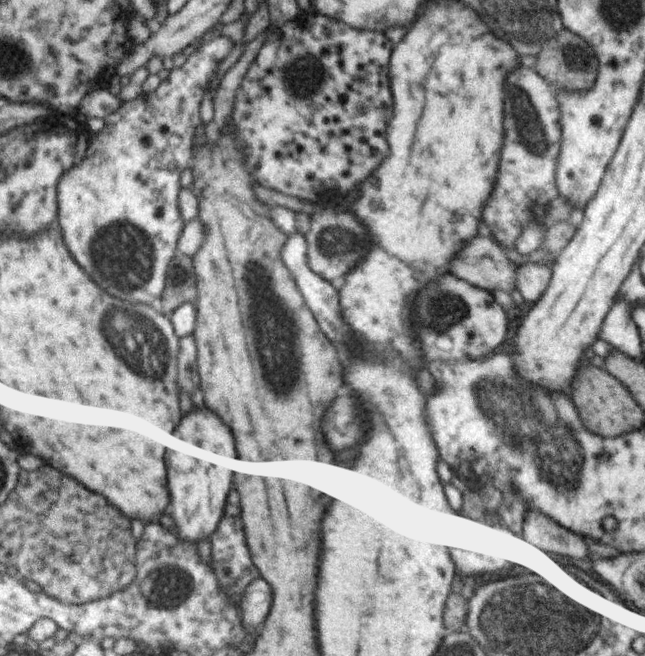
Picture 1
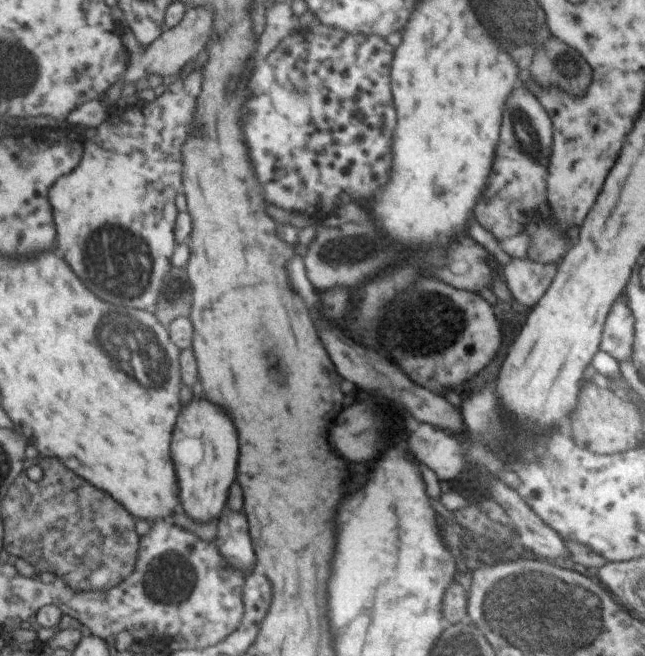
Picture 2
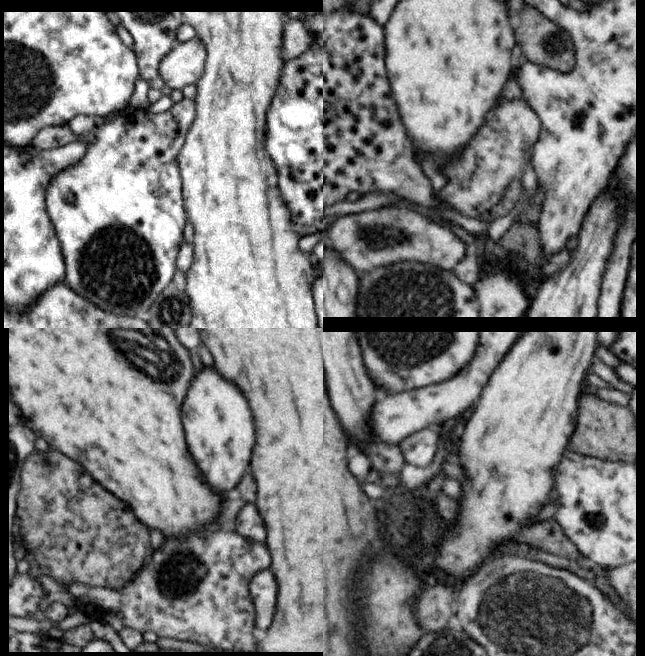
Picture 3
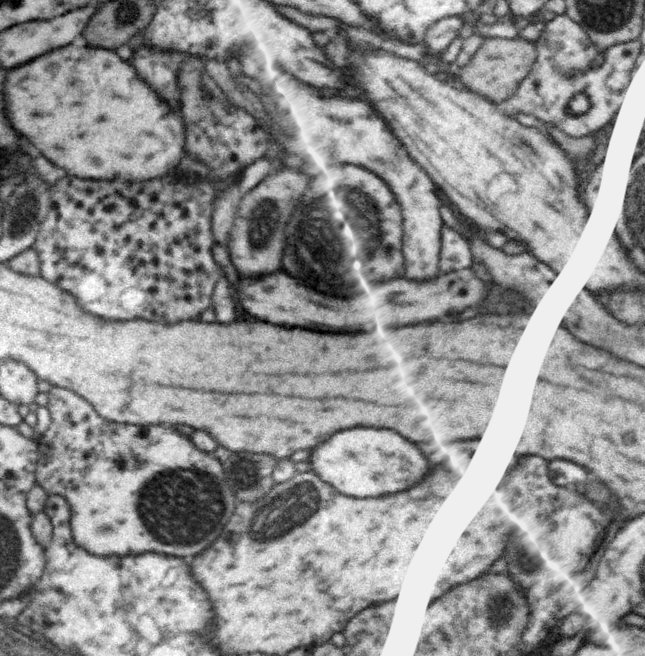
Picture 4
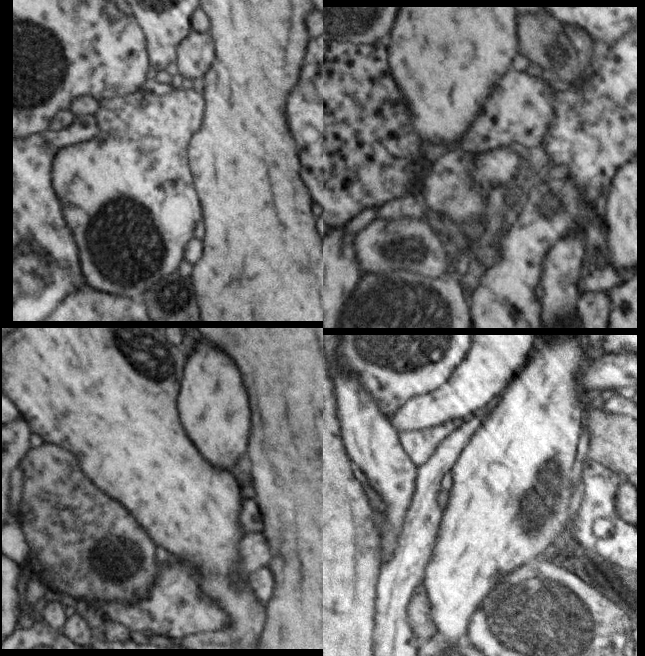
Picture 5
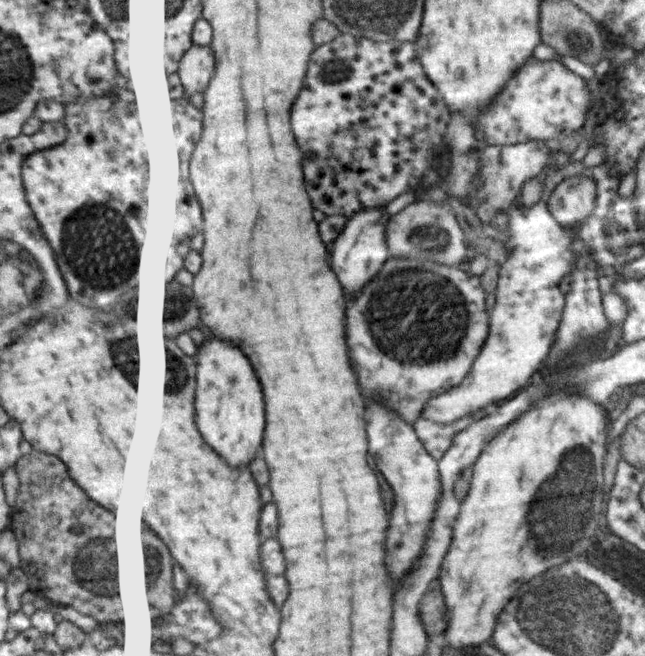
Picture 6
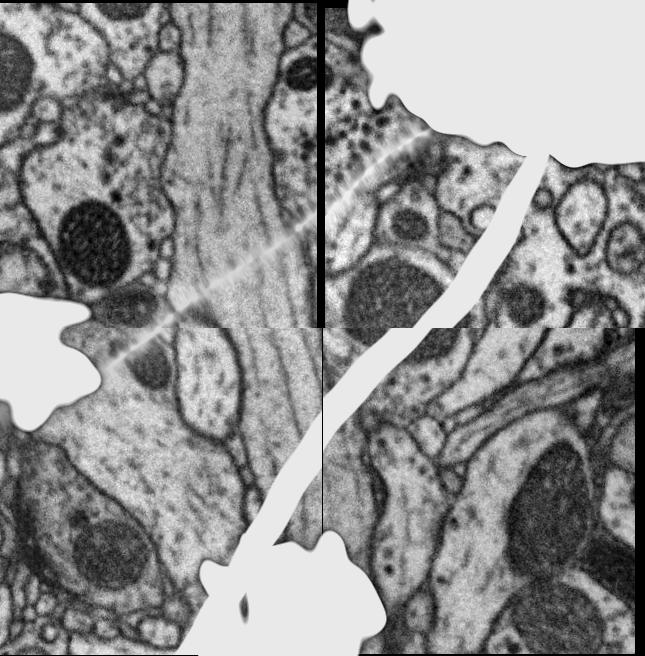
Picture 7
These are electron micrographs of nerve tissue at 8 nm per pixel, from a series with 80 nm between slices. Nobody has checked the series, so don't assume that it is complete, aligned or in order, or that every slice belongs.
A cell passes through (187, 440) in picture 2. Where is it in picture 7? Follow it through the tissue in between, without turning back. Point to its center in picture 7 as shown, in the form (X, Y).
(209, 377)

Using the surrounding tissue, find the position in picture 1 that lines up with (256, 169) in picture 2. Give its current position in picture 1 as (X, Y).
(262, 154)

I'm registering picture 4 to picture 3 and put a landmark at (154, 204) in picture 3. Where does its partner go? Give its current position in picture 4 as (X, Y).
(137, 452)

